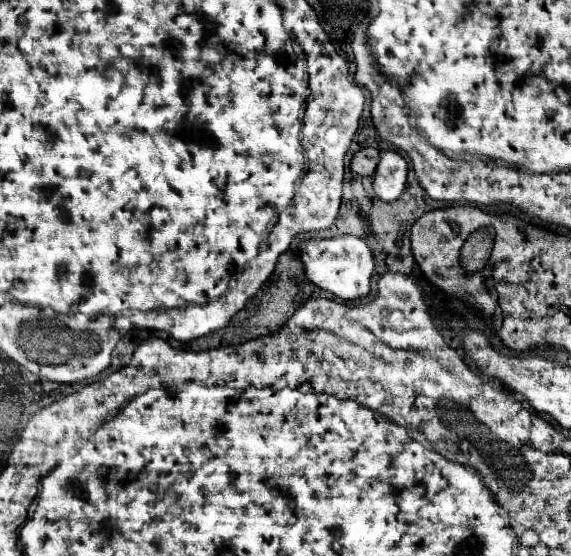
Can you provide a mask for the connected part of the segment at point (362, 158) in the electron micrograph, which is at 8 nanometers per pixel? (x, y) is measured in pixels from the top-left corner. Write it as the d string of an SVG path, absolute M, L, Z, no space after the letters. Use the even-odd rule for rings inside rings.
M367 147L367 149L361 149L353 157L351 171L357 173L357 175L371 175L371 173L375 173L377 163L379 163L379 151L373 149L373 147Z

